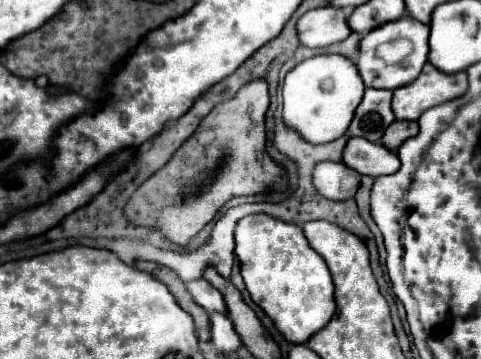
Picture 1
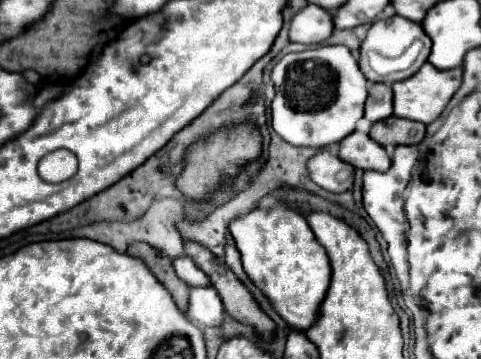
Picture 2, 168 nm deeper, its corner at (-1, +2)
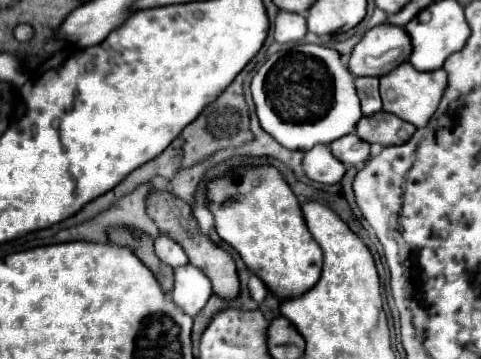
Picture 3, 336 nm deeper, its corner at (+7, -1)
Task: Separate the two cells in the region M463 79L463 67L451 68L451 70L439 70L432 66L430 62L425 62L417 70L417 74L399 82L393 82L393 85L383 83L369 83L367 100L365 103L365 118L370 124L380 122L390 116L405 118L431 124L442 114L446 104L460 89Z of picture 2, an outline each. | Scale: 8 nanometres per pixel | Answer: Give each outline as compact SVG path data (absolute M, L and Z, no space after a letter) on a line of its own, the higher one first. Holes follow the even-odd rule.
M425 62L417 70L417 74L399 82L393 82L393 116L431 124L442 114L446 104L460 89L463 79L463 67L451 68L451 70L439 70L430 62Z
M369 83L365 118L370 124L393 116L393 88L389 84Z

